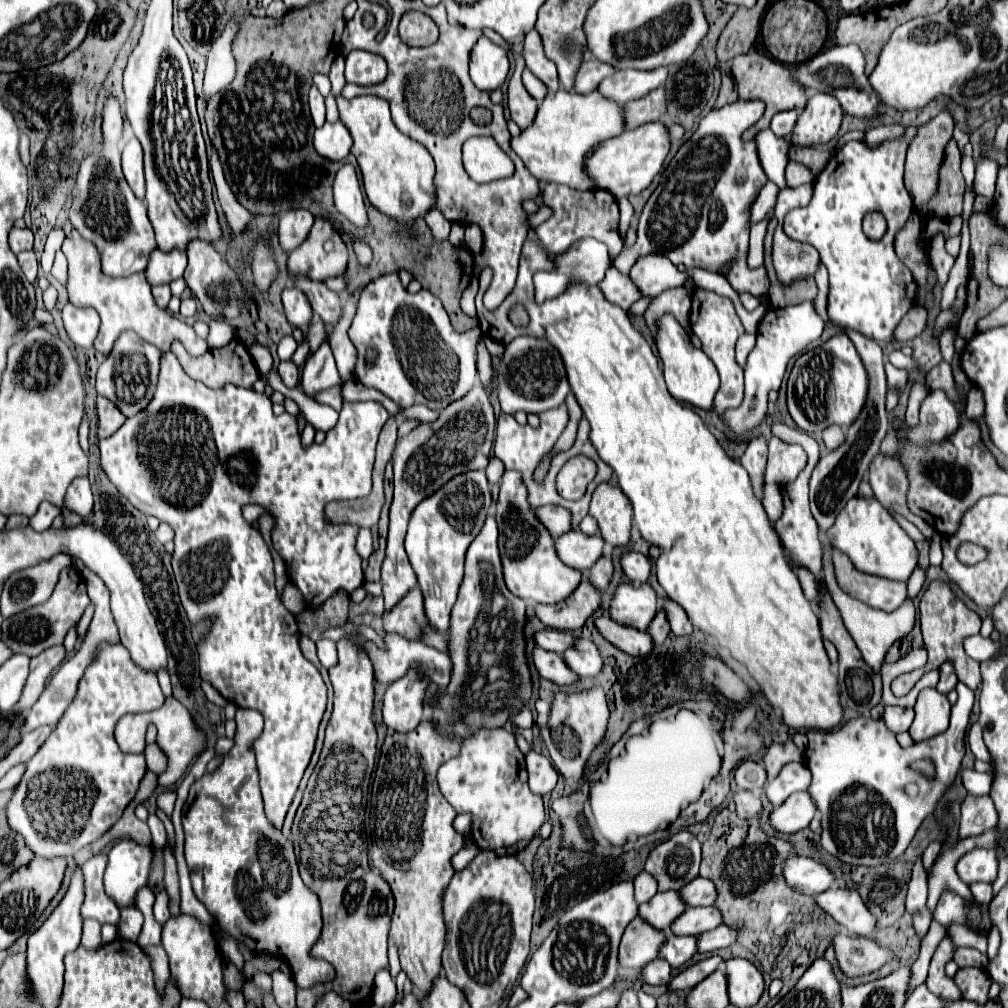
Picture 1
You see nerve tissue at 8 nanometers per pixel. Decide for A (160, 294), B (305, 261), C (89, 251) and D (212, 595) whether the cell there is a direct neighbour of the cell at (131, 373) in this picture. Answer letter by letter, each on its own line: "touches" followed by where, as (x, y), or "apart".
A: apart
B: apart
C: touches (150, 343)
D: touches (155, 389)

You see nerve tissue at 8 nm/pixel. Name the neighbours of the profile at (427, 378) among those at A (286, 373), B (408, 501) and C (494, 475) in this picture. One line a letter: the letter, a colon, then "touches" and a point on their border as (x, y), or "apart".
A: apart
B: touches (468, 391)
C: apart

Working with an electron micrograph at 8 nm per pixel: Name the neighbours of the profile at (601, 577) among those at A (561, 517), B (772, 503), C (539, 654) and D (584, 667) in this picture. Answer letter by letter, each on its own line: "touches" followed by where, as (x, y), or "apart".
A: apart
B: apart
C: apart
D: apart

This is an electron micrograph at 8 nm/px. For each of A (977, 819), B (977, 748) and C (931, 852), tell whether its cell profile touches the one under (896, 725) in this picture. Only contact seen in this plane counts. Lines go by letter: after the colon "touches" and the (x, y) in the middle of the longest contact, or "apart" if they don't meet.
A: apart
B: apart
C: apart

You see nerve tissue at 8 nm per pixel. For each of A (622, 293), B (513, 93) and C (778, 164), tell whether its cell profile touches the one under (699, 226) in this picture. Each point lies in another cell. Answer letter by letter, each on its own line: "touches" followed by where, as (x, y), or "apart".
A: touches (619, 271)
B: apart
C: touches (759, 160)

